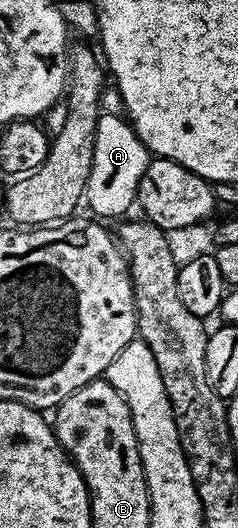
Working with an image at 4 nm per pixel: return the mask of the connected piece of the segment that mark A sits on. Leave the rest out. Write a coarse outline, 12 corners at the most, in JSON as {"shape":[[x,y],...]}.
{"shape":[[100,114],[85,203],[136,206],[148,149],[123,115]]}

